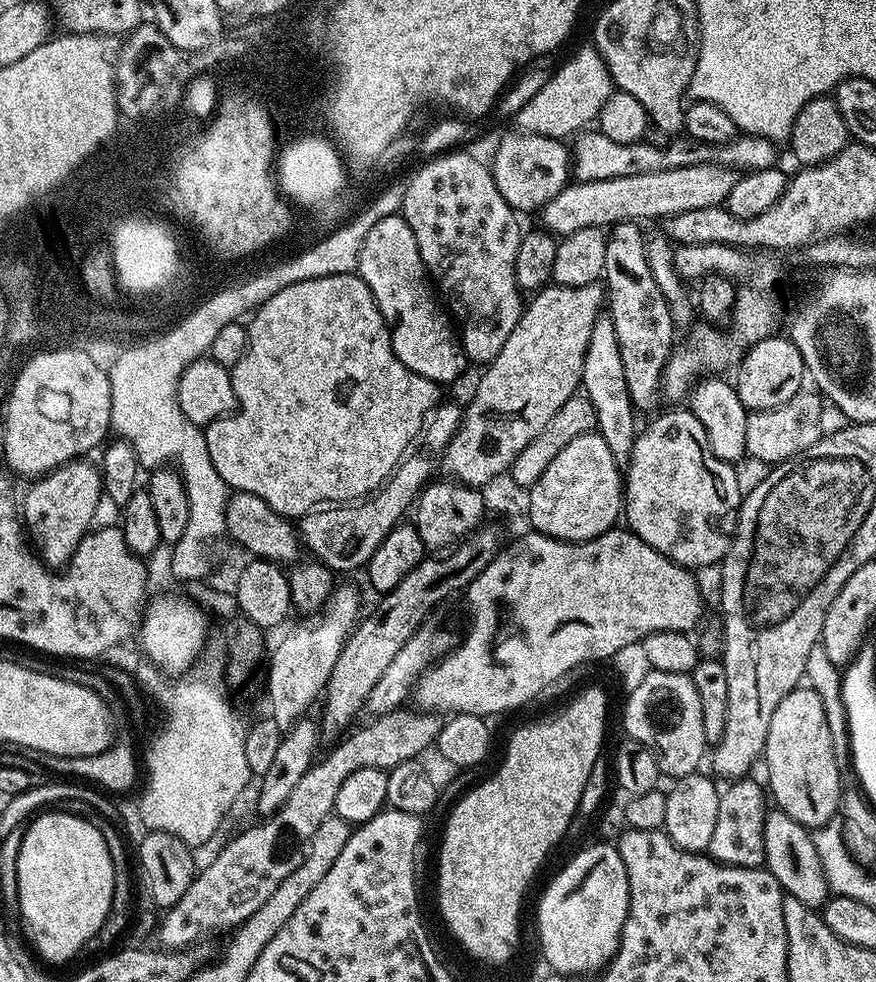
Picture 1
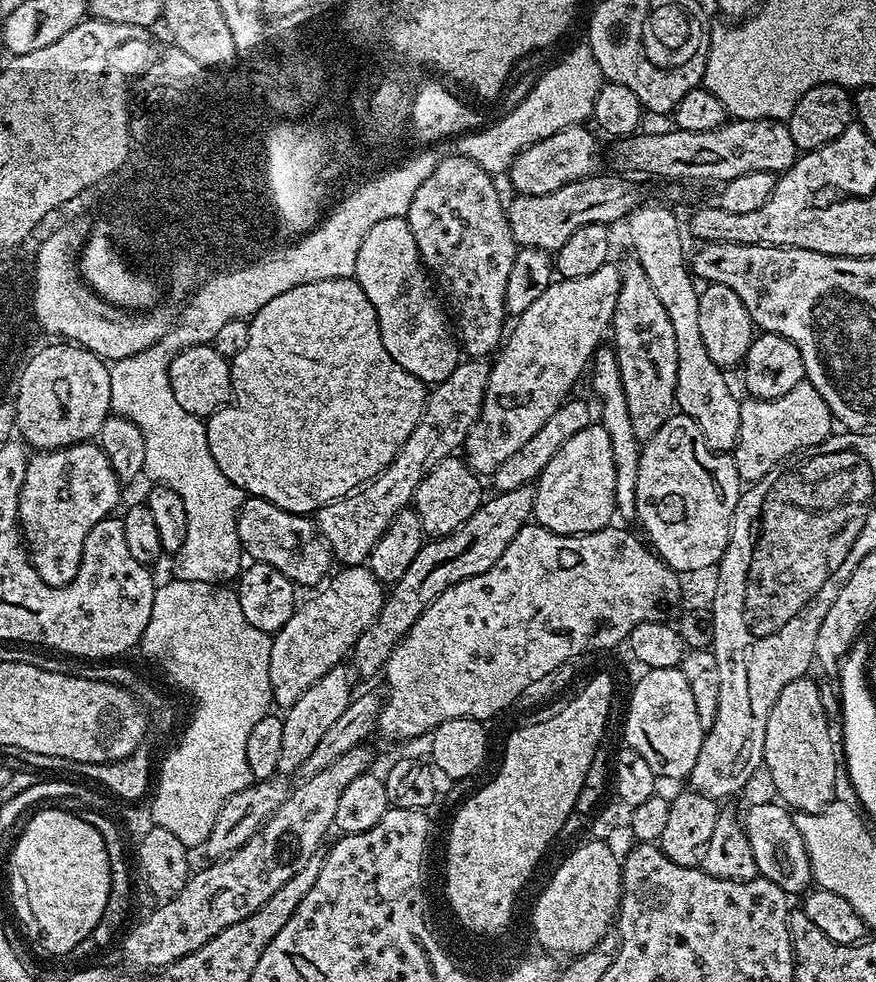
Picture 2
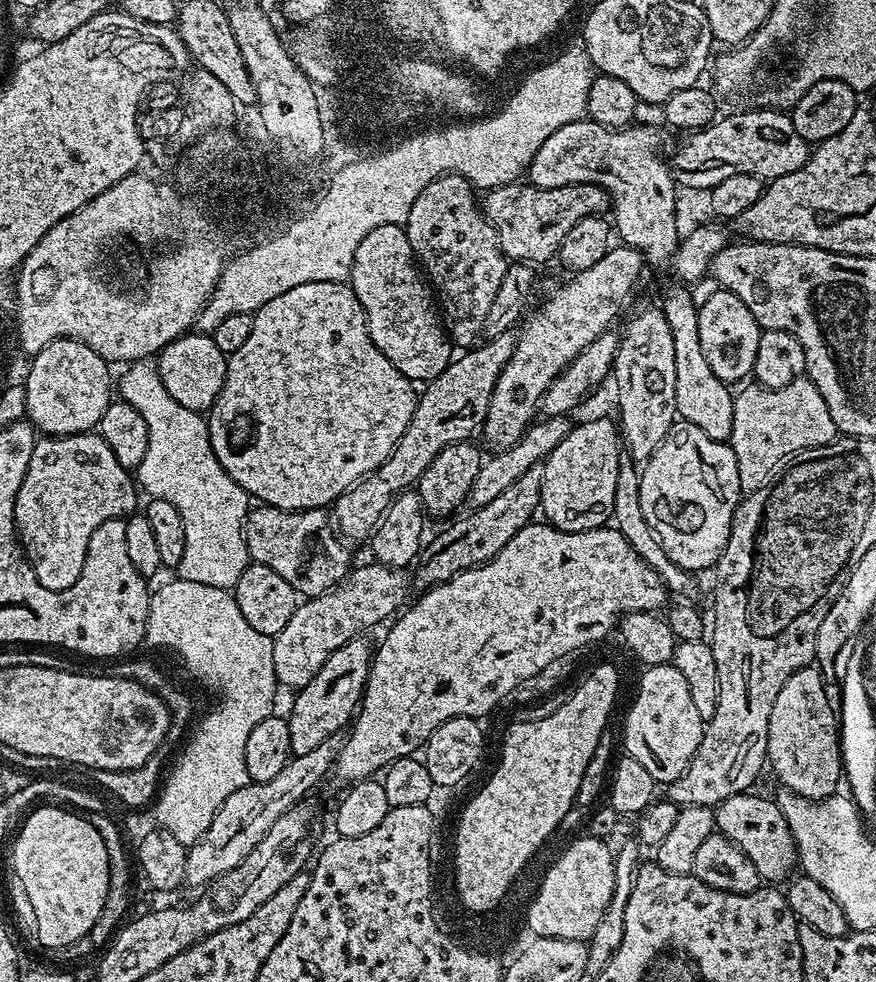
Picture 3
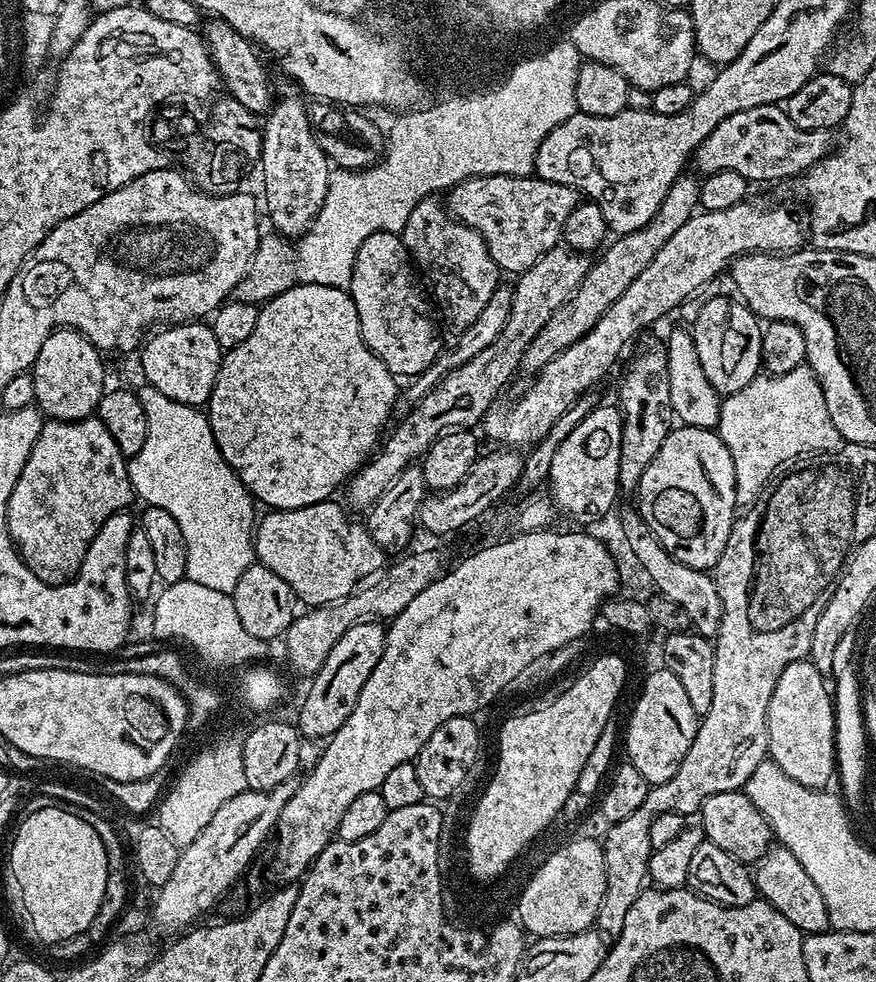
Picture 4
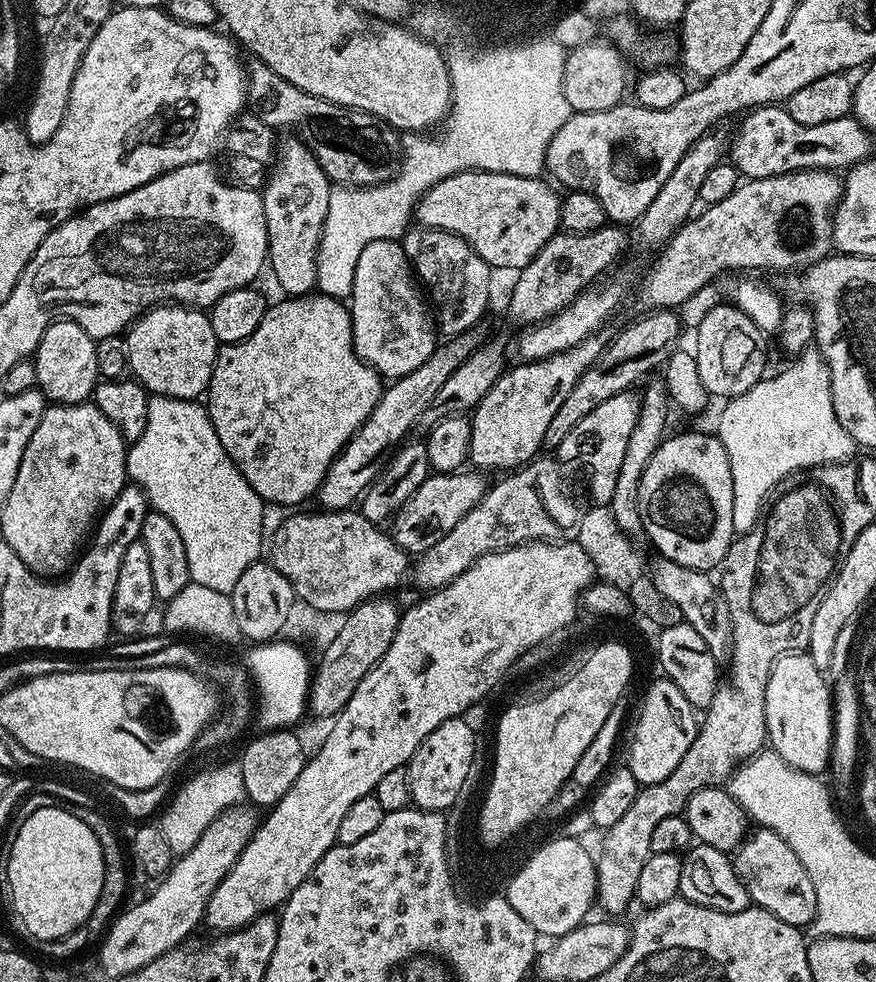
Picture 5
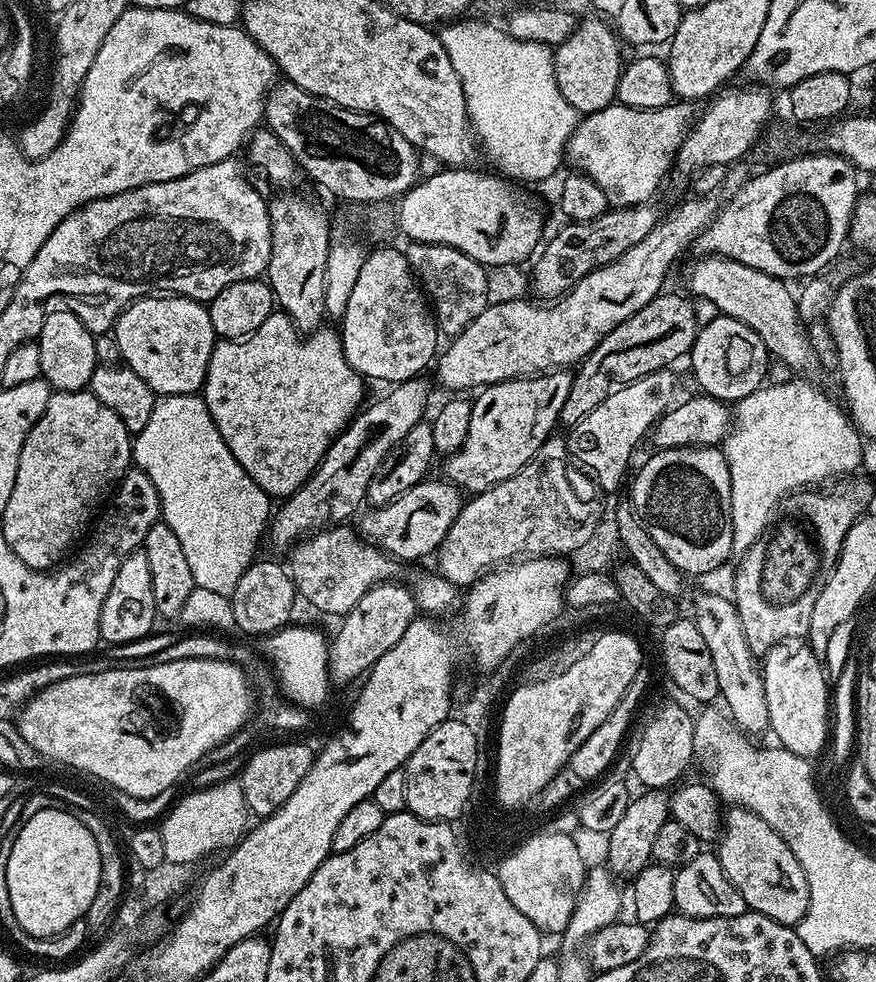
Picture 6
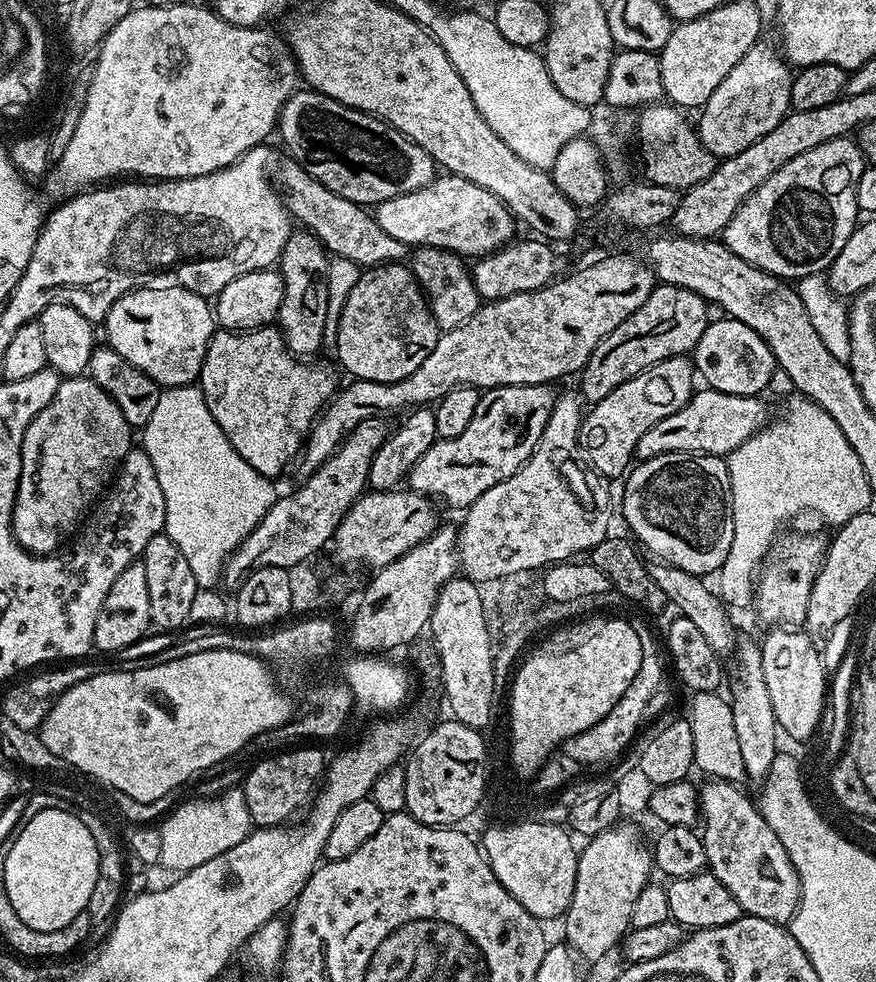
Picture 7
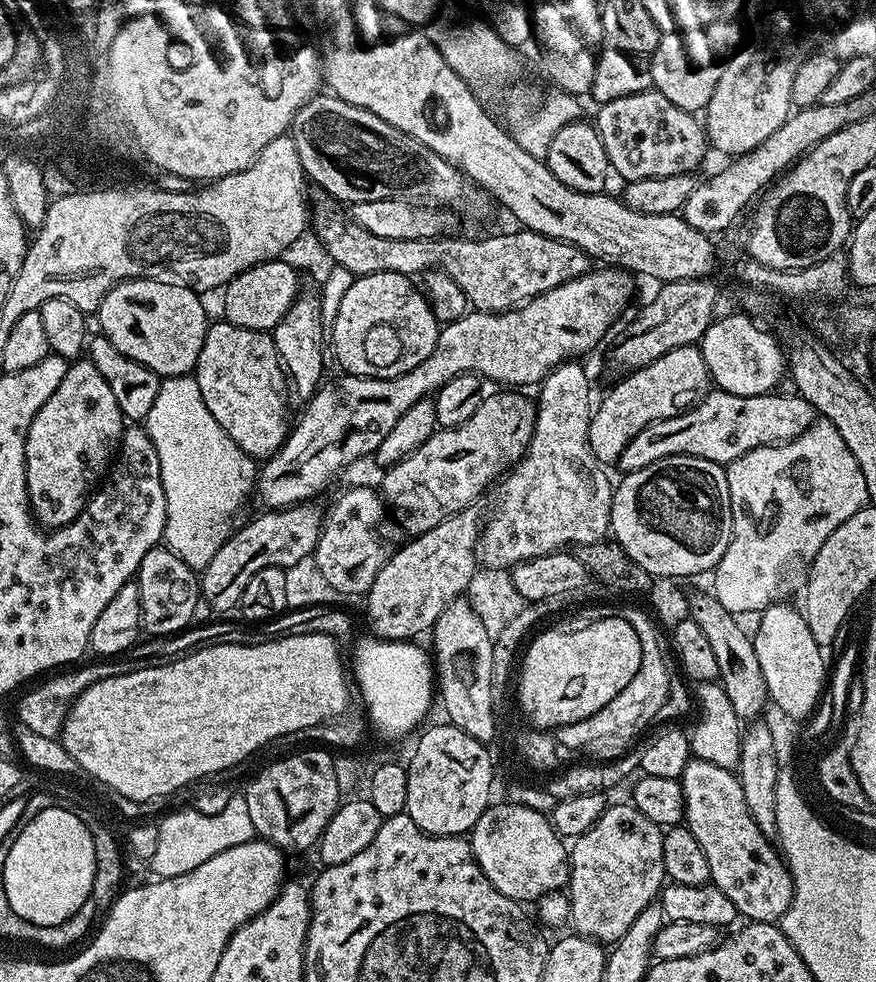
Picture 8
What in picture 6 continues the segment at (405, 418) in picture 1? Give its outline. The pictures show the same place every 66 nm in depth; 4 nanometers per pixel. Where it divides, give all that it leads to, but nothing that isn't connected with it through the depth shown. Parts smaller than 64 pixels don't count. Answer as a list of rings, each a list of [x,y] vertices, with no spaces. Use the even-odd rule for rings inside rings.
[[[273,310],[270,318],[266,318],[266,322],[262,322],[262,326],[258,326],[258,330],[254,330],[254,334],[245,336],[243,340],[217,339],[214,350],[210,354],[210,366],[202,389],[204,401],[210,410],[210,418],[214,418],[214,426],[218,426],[218,434],[222,434],[222,442],[226,442],[226,446],[230,446],[230,454],[234,454],[234,458],[238,458],[238,466],[242,466],[242,470],[246,470],[246,474],[250,474],[250,478],[254,478],[254,482],[258,482],[258,486],[262,486],[262,490],[269,498],[293,496],[314,474],[314,470],[322,462],[322,458],[333,440],[343,432],[344,427],[348,425],[352,417],[360,411],[365,403],[364,385],[366,385],[366,380],[346,360],[339,331],[335,327],[328,327],[321,326],[314,332],[302,334],[296,329],[294,322],[287,314]]]

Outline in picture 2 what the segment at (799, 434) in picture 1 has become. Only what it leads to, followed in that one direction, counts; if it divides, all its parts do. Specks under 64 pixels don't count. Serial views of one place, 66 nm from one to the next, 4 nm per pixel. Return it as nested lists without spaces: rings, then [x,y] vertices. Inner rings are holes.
[[[802,382],[794,390],[782,394],[782,398],[740,400],[740,421],[738,422],[738,442],[734,449],[736,469],[741,481],[760,480],[778,462],[790,454],[801,452],[833,435],[834,421],[827,402],[814,390],[814,386]]]

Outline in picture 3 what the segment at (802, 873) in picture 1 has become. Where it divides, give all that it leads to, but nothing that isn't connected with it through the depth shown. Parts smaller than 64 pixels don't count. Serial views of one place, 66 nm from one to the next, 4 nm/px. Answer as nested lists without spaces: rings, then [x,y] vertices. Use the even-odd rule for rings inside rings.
[[[752,790],[739,792],[715,805],[716,828],[719,835],[730,838],[730,842],[739,846],[746,858],[754,862],[754,870],[758,870],[761,881],[787,881],[798,868],[794,836],[775,799],[767,800],[766,797],[755,796],[754,793]]]

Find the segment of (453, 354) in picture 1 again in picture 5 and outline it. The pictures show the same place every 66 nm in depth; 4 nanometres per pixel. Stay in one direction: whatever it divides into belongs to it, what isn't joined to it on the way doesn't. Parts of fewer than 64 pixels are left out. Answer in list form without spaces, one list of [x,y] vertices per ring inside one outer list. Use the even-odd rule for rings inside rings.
[[[400,240],[370,242],[370,246],[362,250],[362,255],[358,257],[358,266],[354,266],[350,311],[355,352],[387,379],[393,380],[410,374],[411,371],[422,366],[436,349],[438,328],[434,323],[429,301],[413,273],[412,263],[408,261]]]

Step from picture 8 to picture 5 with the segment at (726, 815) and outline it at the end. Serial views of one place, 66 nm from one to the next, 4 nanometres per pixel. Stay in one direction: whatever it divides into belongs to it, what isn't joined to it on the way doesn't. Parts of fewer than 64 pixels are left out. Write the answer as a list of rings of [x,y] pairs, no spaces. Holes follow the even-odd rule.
[[[755,829],[737,848],[733,864],[740,880],[747,888],[749,899],[760,908],[769,910],[775,917],[799,928],[811,925],[817,914],[817,894],[814,884],[794,850],[784,839],[768,829]]]

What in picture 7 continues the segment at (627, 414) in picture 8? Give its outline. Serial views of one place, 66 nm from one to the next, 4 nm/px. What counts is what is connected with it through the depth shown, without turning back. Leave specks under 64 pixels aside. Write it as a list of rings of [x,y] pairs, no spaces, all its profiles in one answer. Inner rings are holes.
[[[675,356],[666,358],[650,366],[642,374],[622,382],[618,390],[606,394],[602,402],[587,409],[580,422],[579,451],[586,460],[588,455],[589,462],[602,475],[623,477],[636,456],[638,438],[642,438],[642,434],[646,434],[646,430],[650,430],[654,422],[662,422],[662,418],[677,412],[692,397],[692,376],[694,377],[693,361],[688,356]]]

